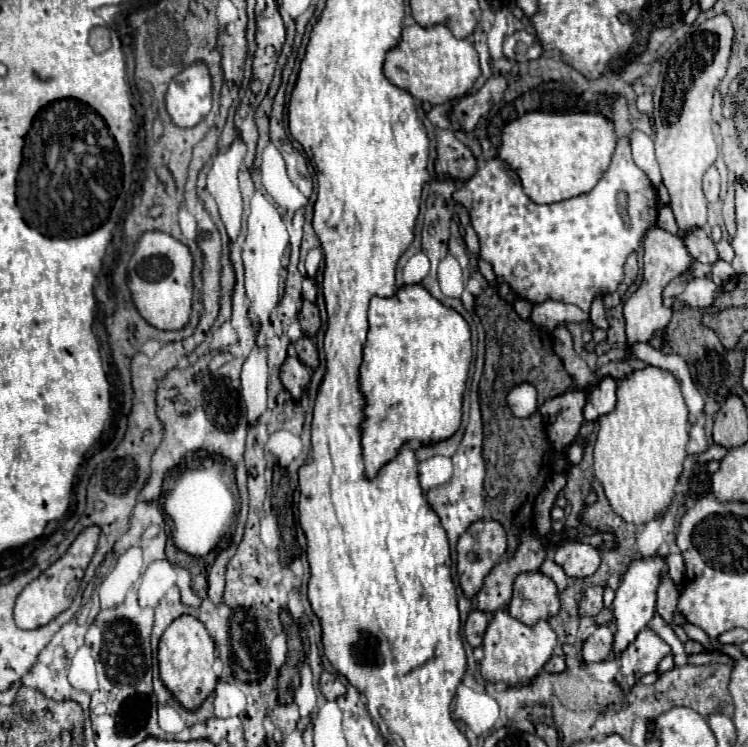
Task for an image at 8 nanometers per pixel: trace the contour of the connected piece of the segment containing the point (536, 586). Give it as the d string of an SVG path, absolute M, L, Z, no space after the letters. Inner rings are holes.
M523 572L513 586L513 598L509 614L527 626L535 626L539 620L549 620L559 614L561 600L553 580L541 572Z

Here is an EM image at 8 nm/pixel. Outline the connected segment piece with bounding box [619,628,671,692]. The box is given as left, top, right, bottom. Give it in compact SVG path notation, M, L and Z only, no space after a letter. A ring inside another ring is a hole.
M641 630L635 642L619 656L619 680L627 682L621 684L623 692L627 692L641 676L655 672L661 658L669 652L671 648L653 630Z

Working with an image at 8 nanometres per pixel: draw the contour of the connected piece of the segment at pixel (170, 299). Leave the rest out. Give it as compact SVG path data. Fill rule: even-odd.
M145 232L129 262L129 290L139 314L159 330L187 326L193 304L193 256L189 248L165 232Z

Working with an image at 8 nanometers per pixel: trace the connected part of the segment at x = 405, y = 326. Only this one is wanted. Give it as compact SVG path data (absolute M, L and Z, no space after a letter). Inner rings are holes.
M421 284L401 286L395 296L389 298L371 298L369 334L361 364L361 392L367 402L363 422L363 458L367 476L373 478L385 462L397 456L405 442L439 442L457 432L461 426L461 398L471 356L471 332L465 318L433 298Z

